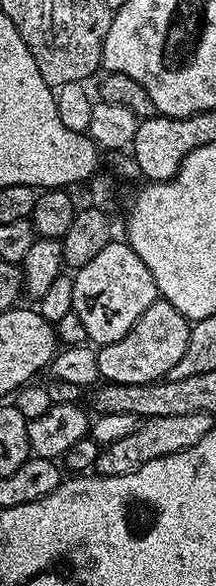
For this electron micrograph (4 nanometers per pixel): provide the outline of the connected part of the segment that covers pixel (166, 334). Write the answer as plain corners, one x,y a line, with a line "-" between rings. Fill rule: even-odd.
163,301
150,305
122,341
97,350
100,379
109,383
154,383
171,376
174,365
178,365
182,353
186,353
191,332
190,320
178,313
174,305

